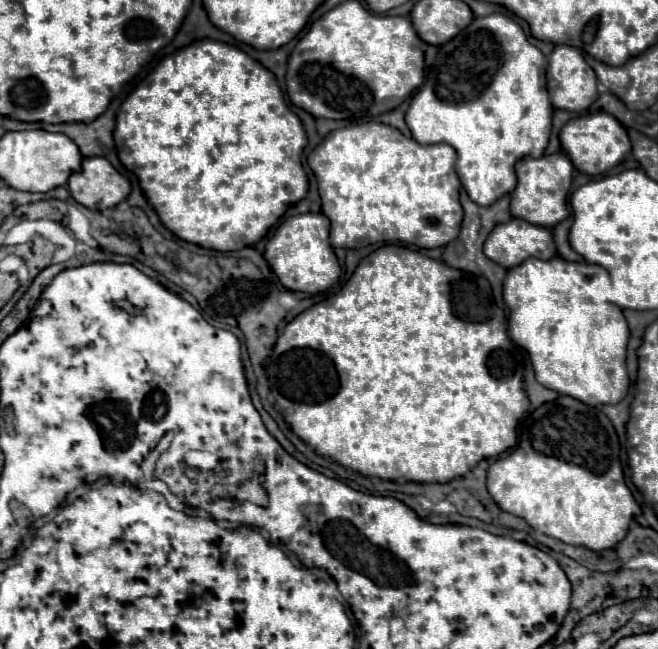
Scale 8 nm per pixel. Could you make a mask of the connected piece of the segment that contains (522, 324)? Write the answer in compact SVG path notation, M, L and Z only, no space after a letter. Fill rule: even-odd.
M528 258L520 266L510 268L504 280L504 302L510 308L508 334L518 346L528 350L536 372L536 380L542 386L592 406L618 404L628 394L630 386L630 379L626 372L626 344L630 332L624 318L624 310L616 308L610 302L592 302L590 294L588 296L582 294L582 286L588 286L588 276L596 276L596 274L580 274L580 272L588 272L592 268L594 268L592 264L568 262L564 258L552 258L552 260ZM592 340L604 340L604 360L602 354L596 352L600 344Z

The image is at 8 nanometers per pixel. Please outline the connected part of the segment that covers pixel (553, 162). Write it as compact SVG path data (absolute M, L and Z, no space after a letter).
M564 152L548 154L542 158L522 158L516 162L516 176L518 184L512 192L510 200L510 212L514 218L528 220L530 224L552 228L558 222L566 220L570 214L567 197L572 186L574 166L572 160L566 160L568 156Z

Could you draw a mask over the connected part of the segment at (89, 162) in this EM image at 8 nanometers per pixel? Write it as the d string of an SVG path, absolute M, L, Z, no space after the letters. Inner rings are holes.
M84 158L82 172L74 172L68 180L72 198L88 208L114 208L128 198L132 186L106 158Z

